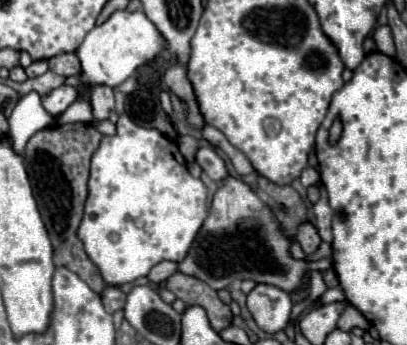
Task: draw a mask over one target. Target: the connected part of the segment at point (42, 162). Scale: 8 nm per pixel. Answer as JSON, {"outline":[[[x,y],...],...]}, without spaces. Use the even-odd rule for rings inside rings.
{"outline":[[[59,124],[45,130],[39,130],[29,138],[25,146],[25,166],[33,186],[33,194],[47,226],[47,232],[53,242],[53,262],[55,266],[65,266],[73,270],[91,290],[101,292],[105,282],[83,250],[81,240],[77,238],[77,228],[83,216],[83,204],[87,200],[87,180],[89,180],[89,162],[93,152],[99,148],[101,134],[93,124]]]}

